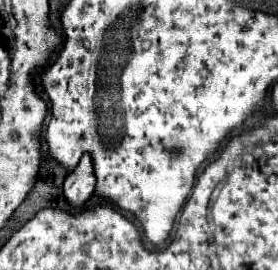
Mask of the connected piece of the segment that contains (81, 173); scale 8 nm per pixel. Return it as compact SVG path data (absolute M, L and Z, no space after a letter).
M85 155L77 169L67 175L63 183L63 197L69 203L69 207L83 207L85 201L93 195L95 189L95 175L91 169L91 159Z

